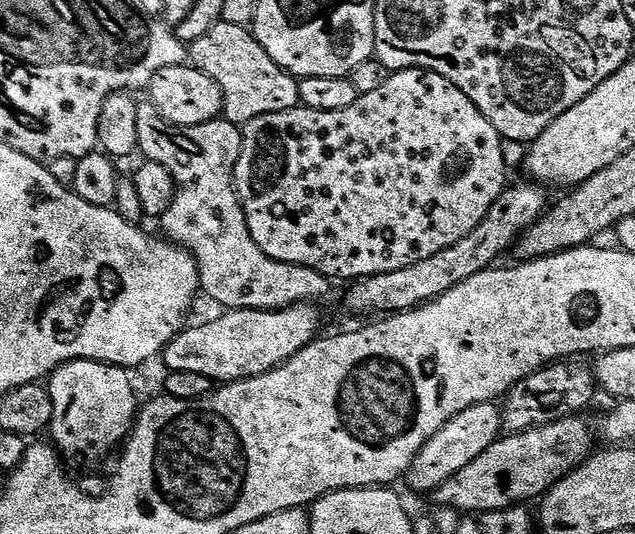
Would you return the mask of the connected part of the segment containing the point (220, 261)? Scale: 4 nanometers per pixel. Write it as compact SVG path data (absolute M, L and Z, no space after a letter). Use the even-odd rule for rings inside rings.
M234 206L234 218L198 218L198 222L194 222L194 218L186 218L186 222L170 222L170 218L163 215L160 226L162 230L170 226L165 237L189 250L199 268L201 289L208 297L215 298L222 308L281 308L287 305L286 294L290 294L290 290L302 290L302 286L310 286L310 282L314 282L315 276L319 274L308 266L297 266L269 258L256 244L256 240L252 240L242 206Z

